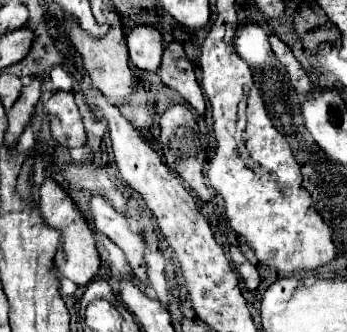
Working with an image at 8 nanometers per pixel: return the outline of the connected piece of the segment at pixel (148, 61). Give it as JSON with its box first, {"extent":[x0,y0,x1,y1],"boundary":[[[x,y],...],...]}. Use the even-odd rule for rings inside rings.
{"extent":[127,27,163,71],"boundary":[[[135,27],[127,35],[129,59],[135,67],[145,71],[157,71],[163,53],[163,37],[153,27]]]}

